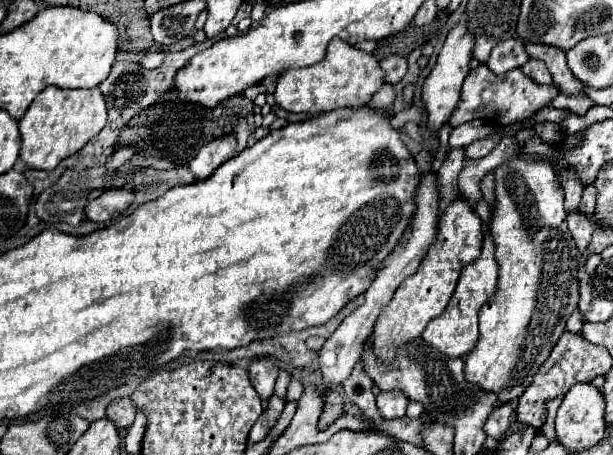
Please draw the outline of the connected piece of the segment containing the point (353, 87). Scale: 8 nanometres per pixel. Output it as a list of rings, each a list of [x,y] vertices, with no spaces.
[[[334,39],[328,45],[326,57],[302,69],[288,69],[278,77],[274,99],[276,105],[290,113],[308,113],[320,115],[338,107],[362,107],[366,105],[372,95],[384,85],[384,71],[380,71],[378,59],[370,53],[364,53],[340,39]]]

